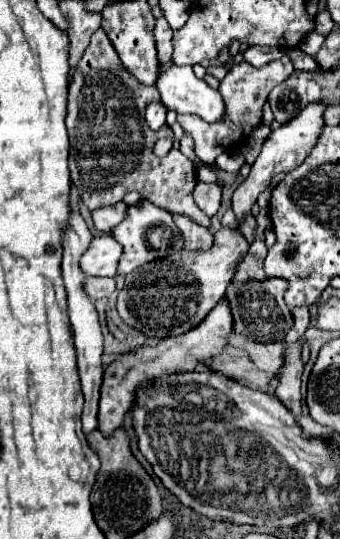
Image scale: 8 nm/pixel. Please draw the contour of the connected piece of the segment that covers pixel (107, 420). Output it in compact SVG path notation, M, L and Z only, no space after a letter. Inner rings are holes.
M223 296L217 302L217 306L205 316L205 320L193 330L181 336L165 338L157 346L139 346L127 354L117 356L109 366L105 366L103 372L103 386L99 400L99 430L103 434L111 434L115 426L123 424L123 418L133 406L141 384L153 384L155 380L175 372L201 370L205 366L205 360L221 354L221 350L227 346L231 332L233 332L233 314L229 310L229 298Z

